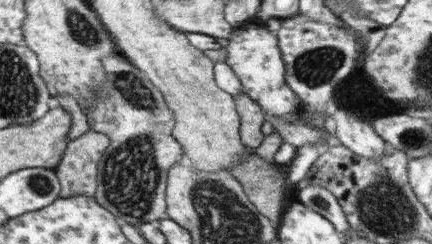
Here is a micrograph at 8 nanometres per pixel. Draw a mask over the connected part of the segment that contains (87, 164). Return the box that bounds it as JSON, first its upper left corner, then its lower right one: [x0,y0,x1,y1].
[54,128,109,197]

